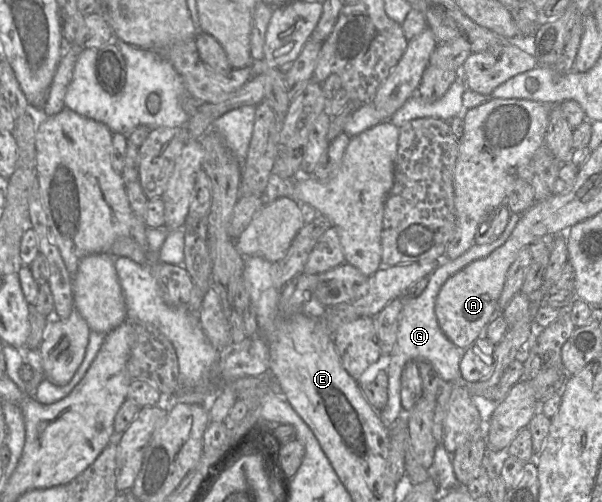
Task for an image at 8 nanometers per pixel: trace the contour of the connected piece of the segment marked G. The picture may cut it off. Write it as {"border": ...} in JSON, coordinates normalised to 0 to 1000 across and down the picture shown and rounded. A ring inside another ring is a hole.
{"border":[[[849,424],[841,454],[821,482],[804,488],[786,486],[772,504],[757,516],[734,518],[719,544],[714,546],[708,574],[694,592],[679,594],[674,592],[674,584],[669,590],[669,610],[663,629],[658,681],[645,707],[636,707],[633,713],[630,711],[623,721],[631,721],[633,727],[641,723],[645,729],[645,739],[641,741],[645,751],[645,797],[641,809],[630,819],[630,831],[643,855],[650,851],[664,827],[673,829],[674,825],[664,803],[664,755],[669,731],[676,721],[711,719],[736,759],[751,765],[766,763],[764,719],[772,695],[759,691],[733,657],[723,625],[726,588],[744,554],[786,520],[811,510],[827,492],[836,488],[854,458],[862,434],[864,426]]]}

